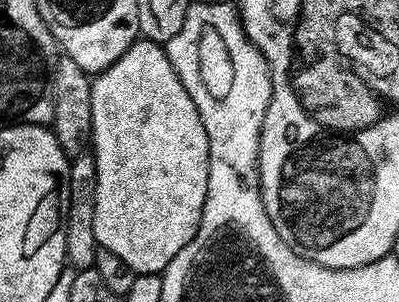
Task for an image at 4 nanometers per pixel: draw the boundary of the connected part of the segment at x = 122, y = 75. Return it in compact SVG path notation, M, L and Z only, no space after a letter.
M140 38L127 50L120 59L109 69L98 72L94 76L91 92L93 93L93 129L91 130L91 141L93 154L97 165L97 205L93 213L93 233L97 233L97 241L102 250L109 253L117 253L129 269L133 269L136 275L158 275L163 272L193 241L193 237L199 228L203 206L207 200L207 182L209 181L209 137L205 133L205 125L197 113L197 105L193 105L193 97L185 89L185 85L179 79L179 74L173 69L166 50L160 44L151 42L150 39Z

